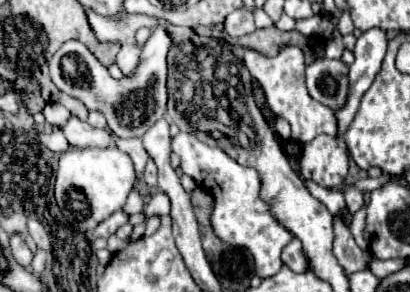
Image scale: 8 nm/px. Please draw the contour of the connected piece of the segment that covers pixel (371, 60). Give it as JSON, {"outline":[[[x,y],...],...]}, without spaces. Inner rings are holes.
{"outline":[[[372,28],[362,32],[362,36],[356,42],[354,48],[354,64],[350,66],[350,94],[348,94],[348,102],[344,106],[344,110],[338,110],[338,122],[340,122],[340,136],[344,134],[344,130],[348,128],[348,124],[352,122],[360,98],[362,94],[372,86],[376,74],[380,72],[384,54],[386,54],[386,46],[388,46],[388,36],[384,30],[380,28]]]}

